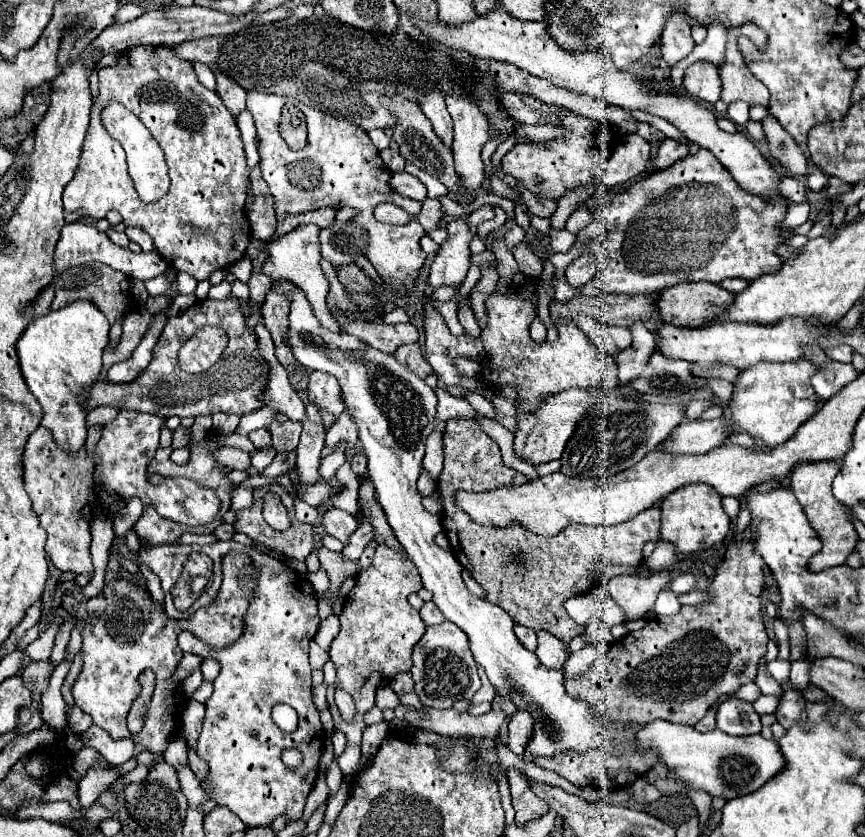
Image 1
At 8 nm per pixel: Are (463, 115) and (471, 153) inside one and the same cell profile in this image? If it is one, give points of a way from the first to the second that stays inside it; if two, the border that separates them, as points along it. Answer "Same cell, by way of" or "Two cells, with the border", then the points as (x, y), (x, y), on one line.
Same cell, by way of (468, 133)

